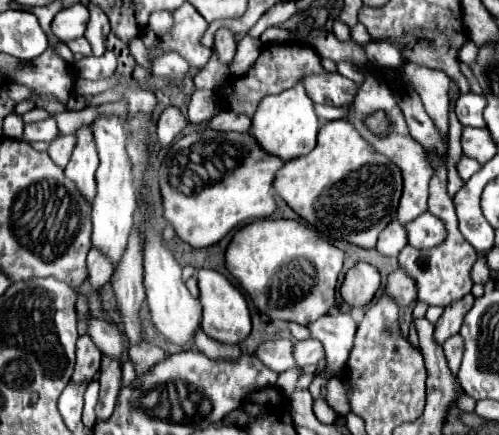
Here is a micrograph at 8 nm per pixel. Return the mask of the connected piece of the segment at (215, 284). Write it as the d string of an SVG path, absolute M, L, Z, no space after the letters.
M199 270L197 280L201 290L199 302L203 306L201 328L205 330L205 334L211 334L211 338L221 338L223 342L233 342L233 344L243 342L251 332L251 316L245 296L223 274L215 270Z

